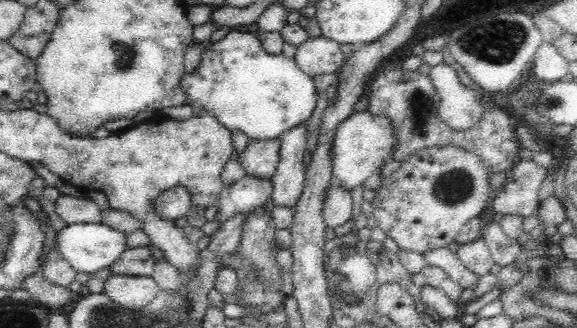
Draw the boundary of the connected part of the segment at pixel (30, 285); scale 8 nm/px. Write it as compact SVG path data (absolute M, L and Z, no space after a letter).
M40 269L33 273L27 279L24 279L22 288L30 292L33 299L48 305L48 307L57 308L68 305L75 294L70 288L52 284L43 276L43 270Z

